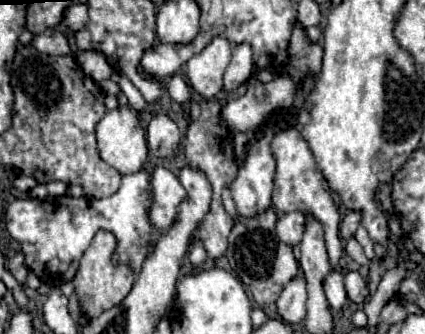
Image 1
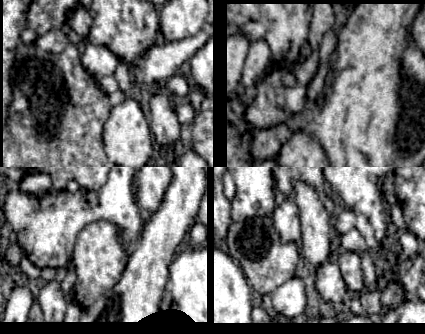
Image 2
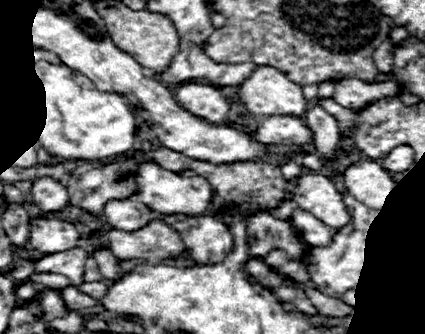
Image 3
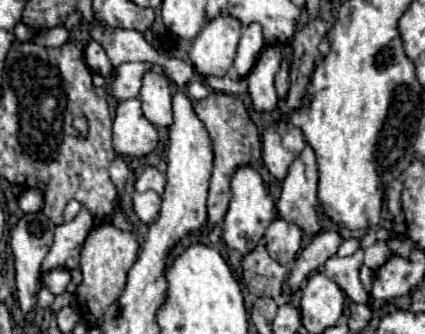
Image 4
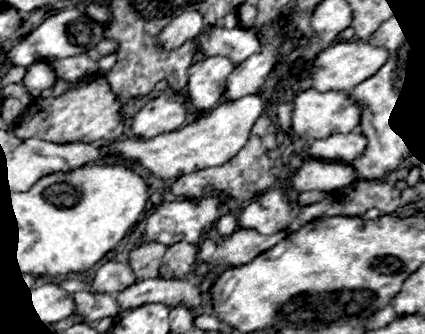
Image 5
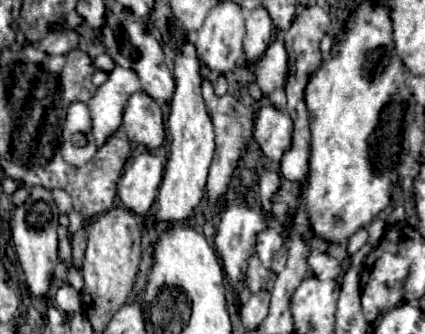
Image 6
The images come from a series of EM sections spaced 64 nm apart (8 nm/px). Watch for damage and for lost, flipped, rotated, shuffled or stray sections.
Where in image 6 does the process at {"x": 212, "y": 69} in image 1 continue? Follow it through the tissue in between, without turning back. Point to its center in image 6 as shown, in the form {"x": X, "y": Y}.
{"x": 220, "y": 43}

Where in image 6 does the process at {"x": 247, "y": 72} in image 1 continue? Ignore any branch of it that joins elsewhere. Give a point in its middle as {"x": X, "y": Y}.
{"x": 259, "y": 24}

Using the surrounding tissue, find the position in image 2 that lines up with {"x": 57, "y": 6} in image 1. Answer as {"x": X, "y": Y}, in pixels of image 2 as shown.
{"x": 60, "y": 6}

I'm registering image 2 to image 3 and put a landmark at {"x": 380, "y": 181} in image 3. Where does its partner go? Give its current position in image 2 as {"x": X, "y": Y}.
{"x": 180, "y": 1}

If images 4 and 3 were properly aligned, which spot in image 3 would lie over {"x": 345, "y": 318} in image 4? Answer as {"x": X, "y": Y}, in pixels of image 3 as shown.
{"x": 26, "y": 249}

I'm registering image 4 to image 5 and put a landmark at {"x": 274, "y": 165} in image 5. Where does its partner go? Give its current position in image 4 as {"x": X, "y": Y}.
{"x": 240, "y": 108}

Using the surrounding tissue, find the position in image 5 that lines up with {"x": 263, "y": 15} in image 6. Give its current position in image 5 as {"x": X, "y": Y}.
{"x": 369, "y": 146}

